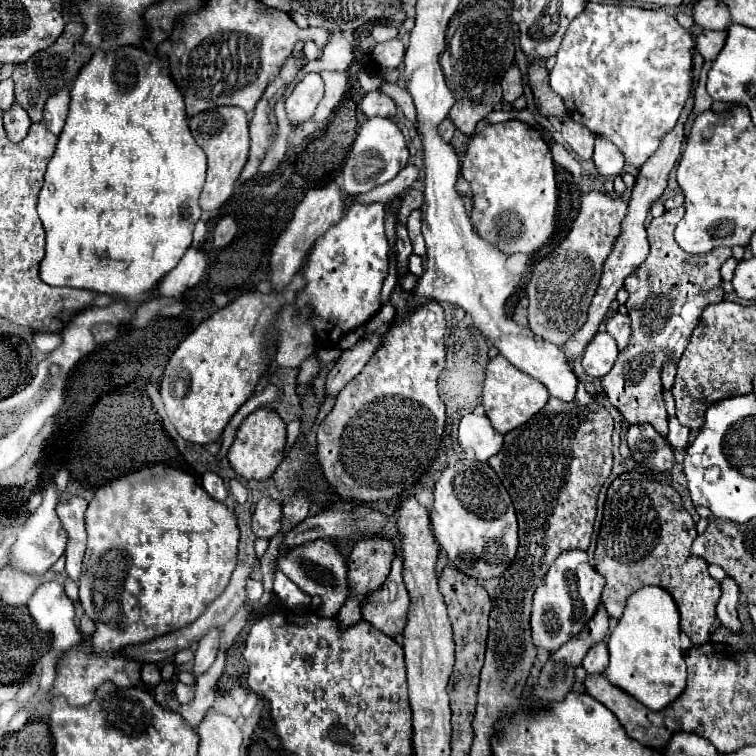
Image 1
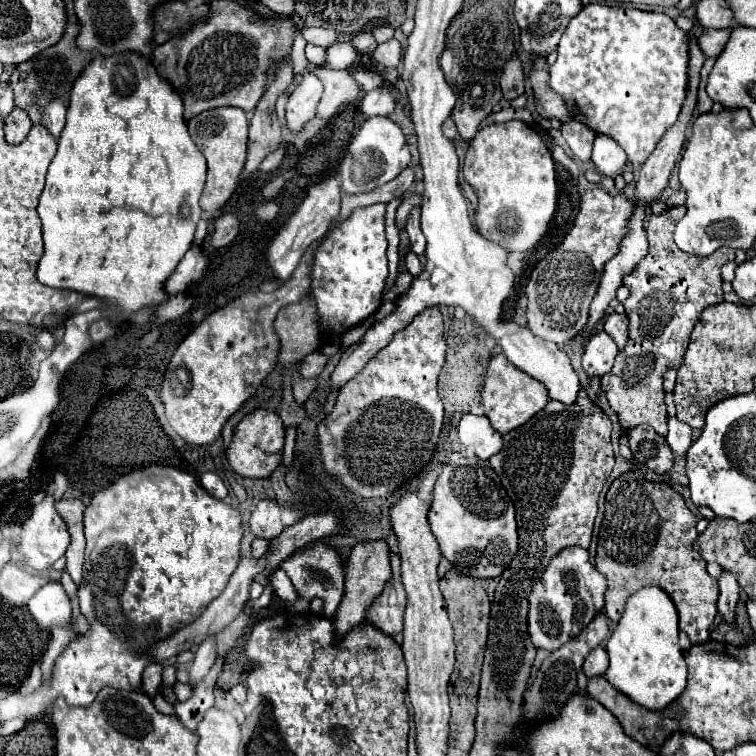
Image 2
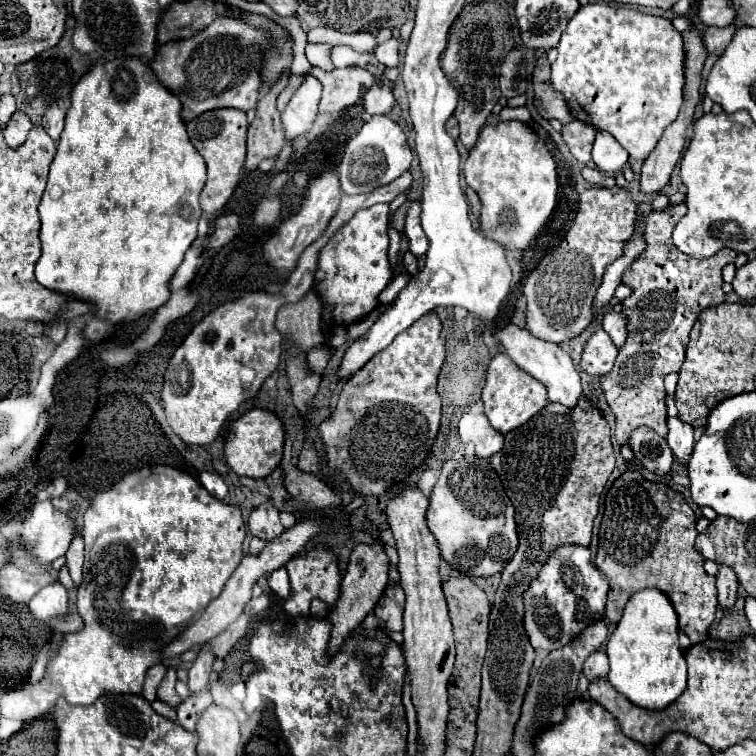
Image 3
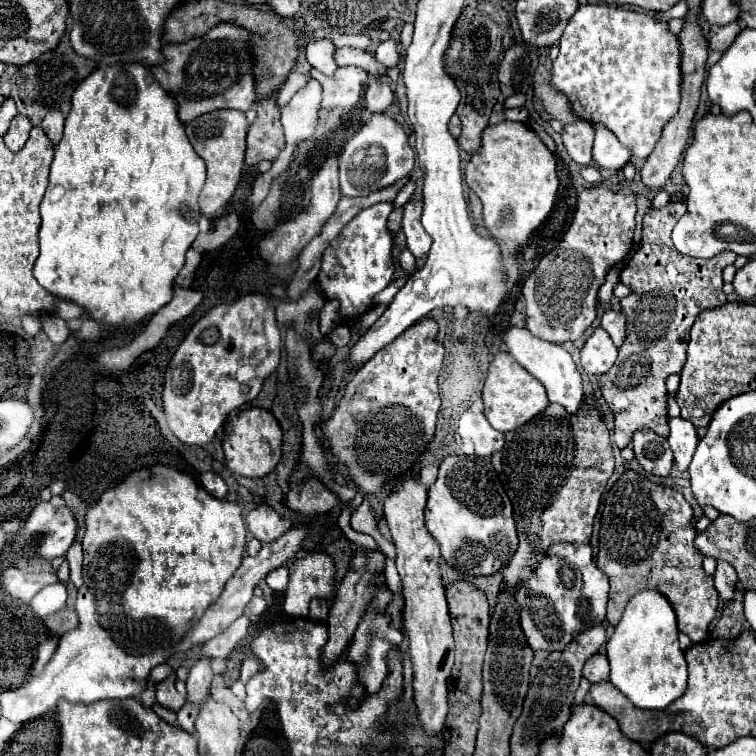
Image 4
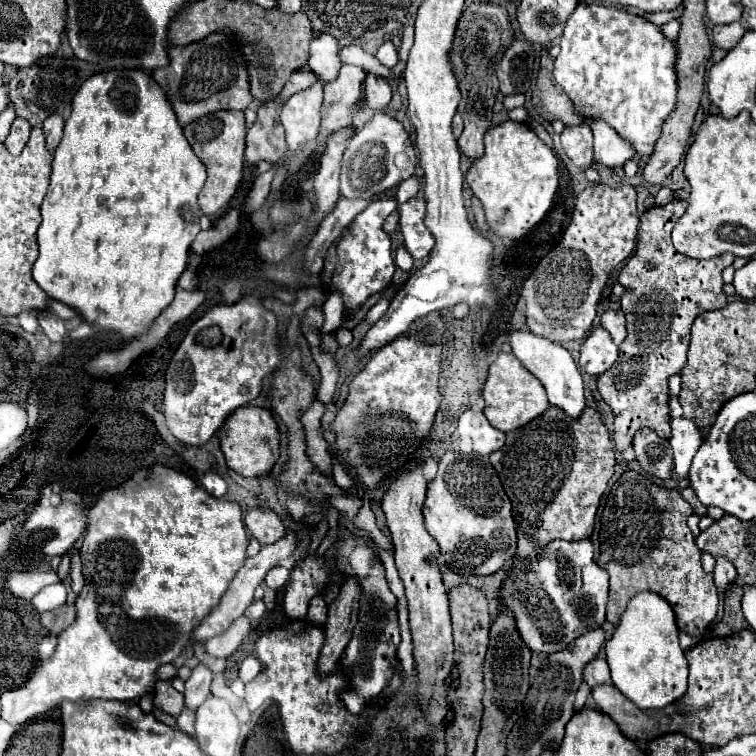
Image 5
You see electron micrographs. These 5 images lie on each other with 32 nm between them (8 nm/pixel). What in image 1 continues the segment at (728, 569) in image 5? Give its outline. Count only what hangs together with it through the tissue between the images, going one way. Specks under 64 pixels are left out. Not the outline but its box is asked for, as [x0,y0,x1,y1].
[716,576,742,632]

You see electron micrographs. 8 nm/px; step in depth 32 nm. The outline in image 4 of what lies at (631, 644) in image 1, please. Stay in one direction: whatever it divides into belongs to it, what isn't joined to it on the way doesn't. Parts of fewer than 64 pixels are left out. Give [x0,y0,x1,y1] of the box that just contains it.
[606,590,686,710]

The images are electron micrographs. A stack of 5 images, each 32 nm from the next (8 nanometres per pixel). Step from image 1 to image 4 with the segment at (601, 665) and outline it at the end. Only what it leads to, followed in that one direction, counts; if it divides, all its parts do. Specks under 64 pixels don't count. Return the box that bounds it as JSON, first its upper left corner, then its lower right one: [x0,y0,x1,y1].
[584,654,610,684]

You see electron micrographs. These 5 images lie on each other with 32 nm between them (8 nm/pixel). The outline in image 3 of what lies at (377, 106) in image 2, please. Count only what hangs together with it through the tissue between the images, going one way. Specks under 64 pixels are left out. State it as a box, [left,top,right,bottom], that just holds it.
[364,84,394,116]

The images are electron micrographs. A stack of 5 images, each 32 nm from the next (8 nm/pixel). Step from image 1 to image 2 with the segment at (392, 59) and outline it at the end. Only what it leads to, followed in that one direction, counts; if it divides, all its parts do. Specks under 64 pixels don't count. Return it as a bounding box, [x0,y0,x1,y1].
[372,38,402,68]

